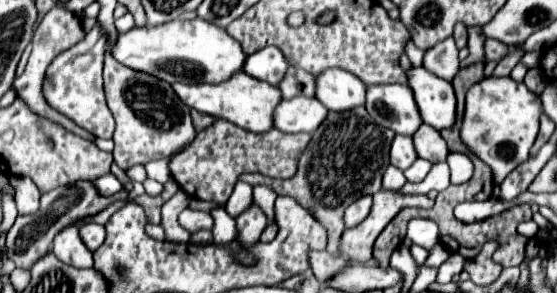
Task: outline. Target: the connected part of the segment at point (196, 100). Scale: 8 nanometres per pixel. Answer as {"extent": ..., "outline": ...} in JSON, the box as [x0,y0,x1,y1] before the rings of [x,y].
{"extent":[172,72,282,132],"outline":[[[244,72],[234,74],[234,78],[230,78],[222,84],[180,84],[180,82],[176,82],[172,88],[186,106],[196,108],[198,112],[210,114],[214,118],[216,116],[224,118],[250,132],[268,132],[272,128],[274,106],[278,106],[278,102],[282,102],[282,92],[278,90],[278,86],[270,86],[268,82],[252,78]]]}

